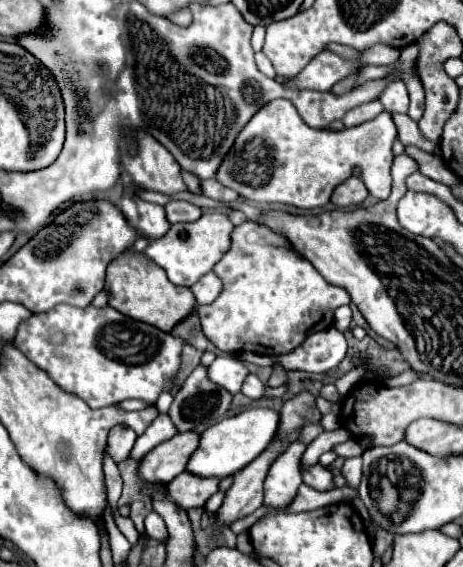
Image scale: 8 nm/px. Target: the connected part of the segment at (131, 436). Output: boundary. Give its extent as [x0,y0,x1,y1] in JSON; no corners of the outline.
[107,425,137,463]

